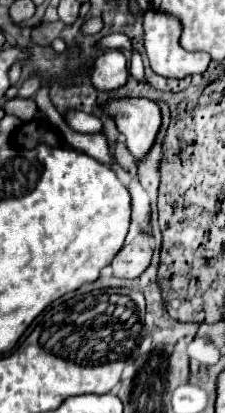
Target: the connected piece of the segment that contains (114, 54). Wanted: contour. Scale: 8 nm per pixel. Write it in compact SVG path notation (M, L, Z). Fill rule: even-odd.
M111 49L97 57L95 69L91 75L91 83L97 91L113 91L121 89L129 79L127 59L119 49Z

